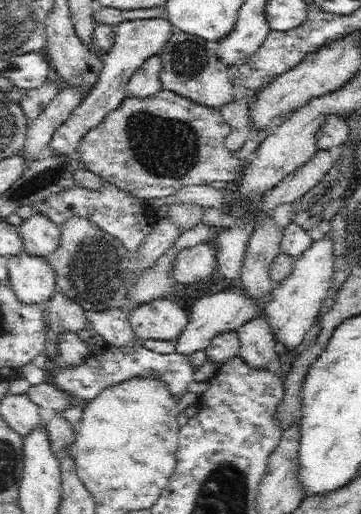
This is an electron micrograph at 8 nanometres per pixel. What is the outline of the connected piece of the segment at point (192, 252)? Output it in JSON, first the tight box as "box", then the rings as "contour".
{"box":[173,243,217,285],"contour":[[[199,243],[183,248],[173,264],[173,279],[181,285],[198,283],[213,273],[217,266],[217,249],[212,243]]]}

